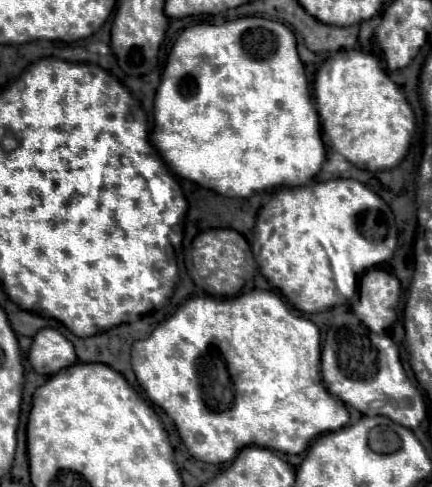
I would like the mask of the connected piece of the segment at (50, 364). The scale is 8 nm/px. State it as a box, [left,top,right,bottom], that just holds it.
[29,328,77,376]

